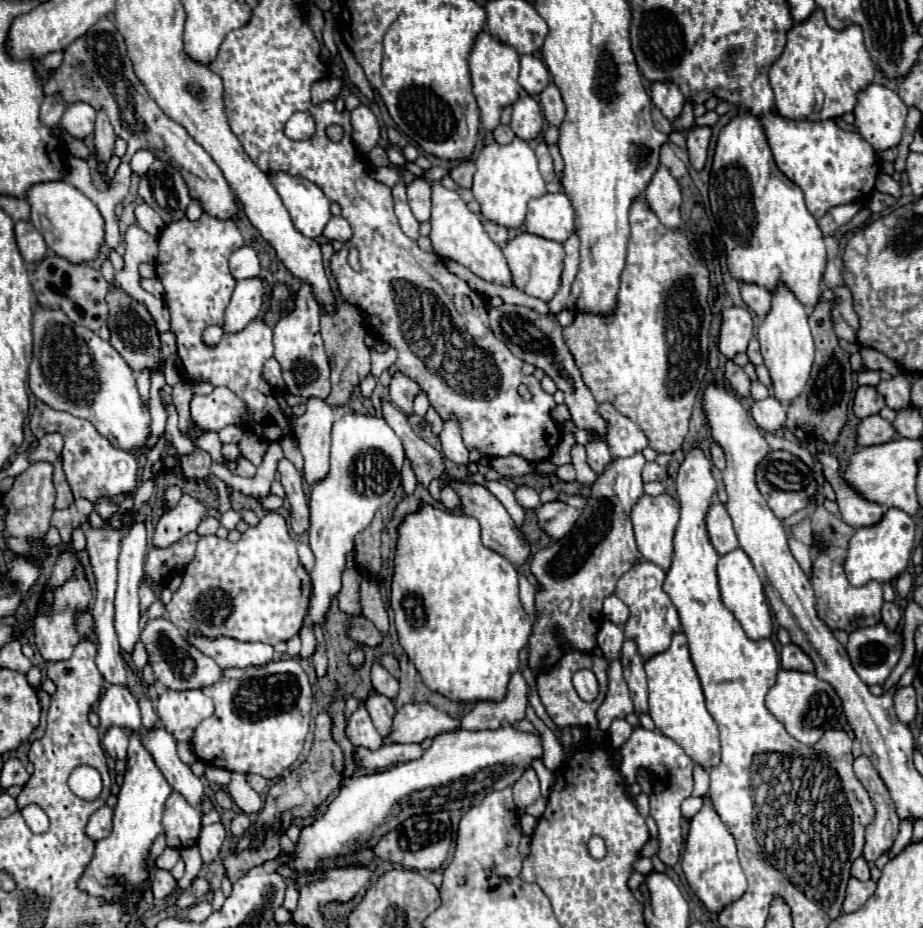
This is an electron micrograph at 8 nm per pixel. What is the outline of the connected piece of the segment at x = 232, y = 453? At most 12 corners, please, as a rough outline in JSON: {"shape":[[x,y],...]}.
{"shape":[[235,444],[223,446],[225,466],[237,468],[237,458],[241,456]]}

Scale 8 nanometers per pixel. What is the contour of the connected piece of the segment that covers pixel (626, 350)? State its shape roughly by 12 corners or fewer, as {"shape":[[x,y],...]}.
{"shape":[[633,200],[617,308],[563,328],[659,454],[707,370],[709,272]]}

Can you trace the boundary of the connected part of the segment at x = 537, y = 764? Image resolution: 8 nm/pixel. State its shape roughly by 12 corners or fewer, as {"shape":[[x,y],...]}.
{"shape":[[533,760],[531,768],[541,782],[541,794],[547,798],[555,774],[543,766],[541,760]]}

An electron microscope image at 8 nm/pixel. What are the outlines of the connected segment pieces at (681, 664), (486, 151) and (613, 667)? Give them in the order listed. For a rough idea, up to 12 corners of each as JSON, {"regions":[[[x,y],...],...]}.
{"regions":[[[683,632],[645,660],[649,716],[711,768],[717,724]],[[491,142],[475,158],[473,196],[505,228],[543,196],[533,148]],[[621,662],[609,664],[609,692],[597,712],[601,730],[635,712]]]}

